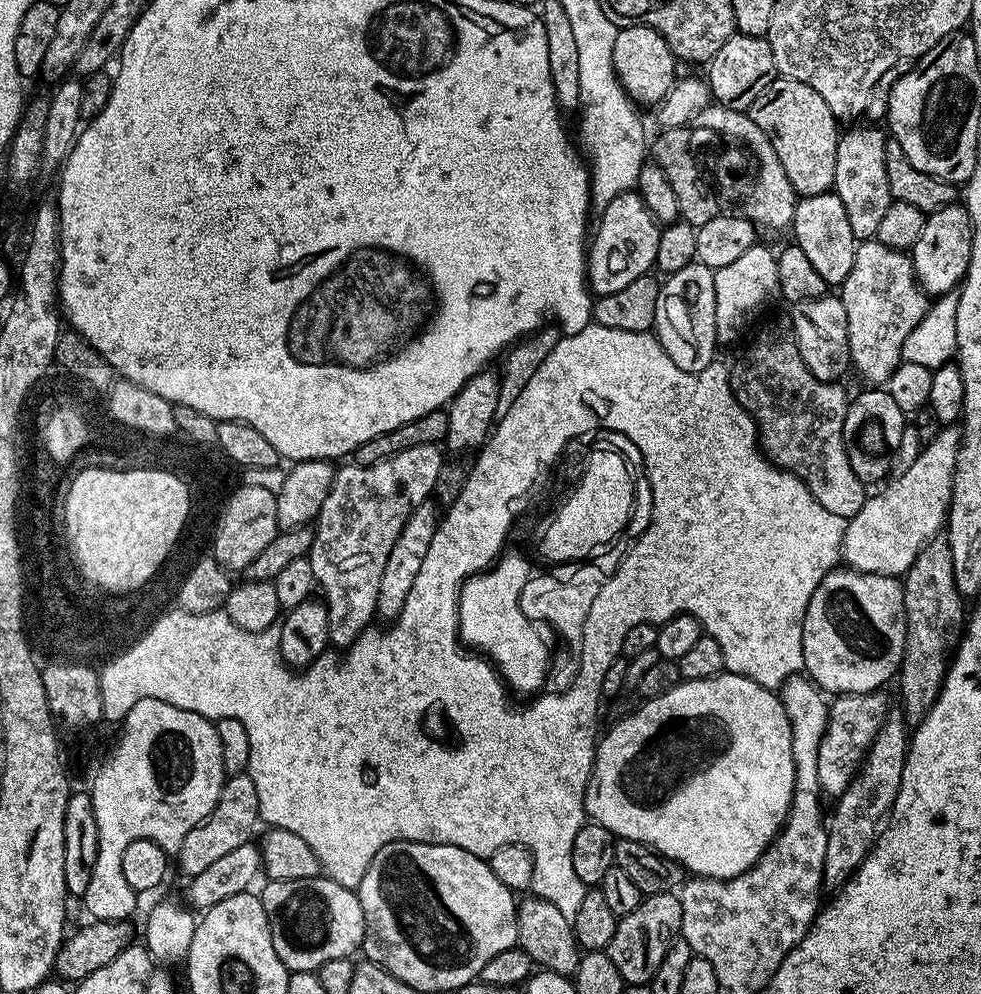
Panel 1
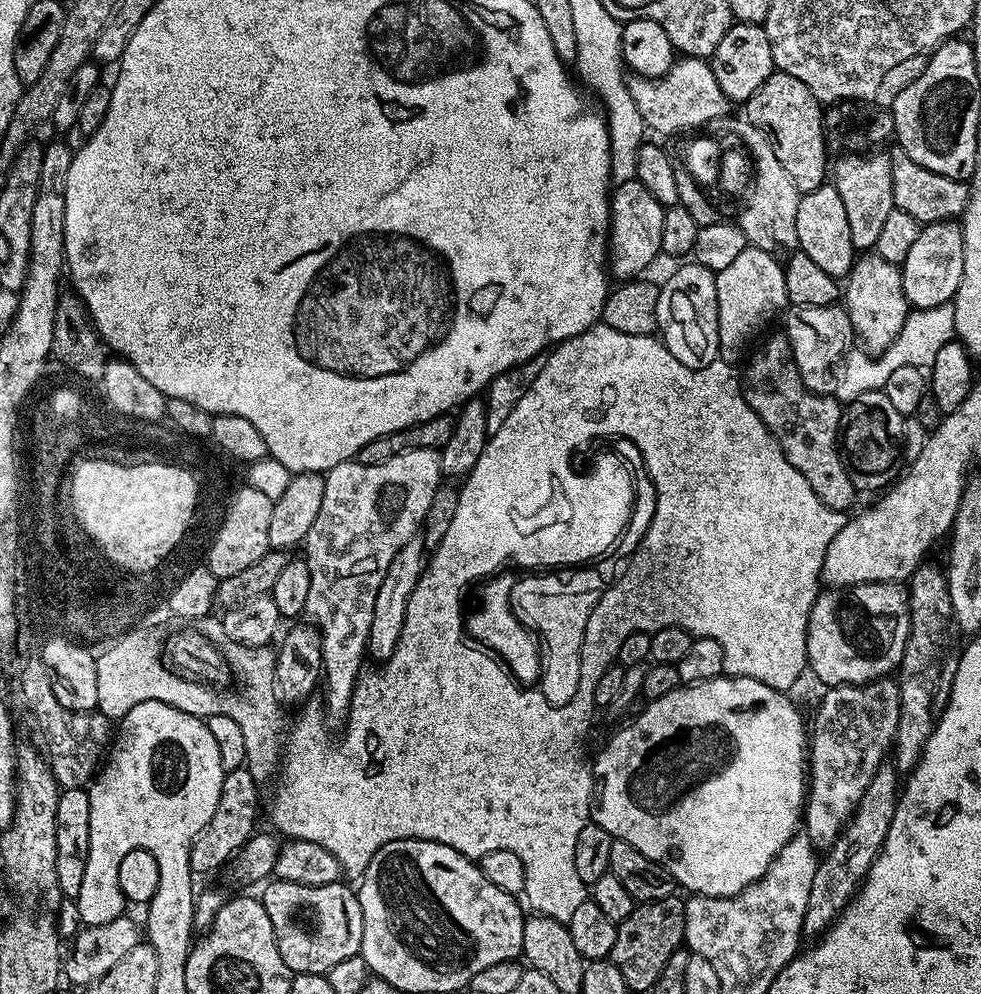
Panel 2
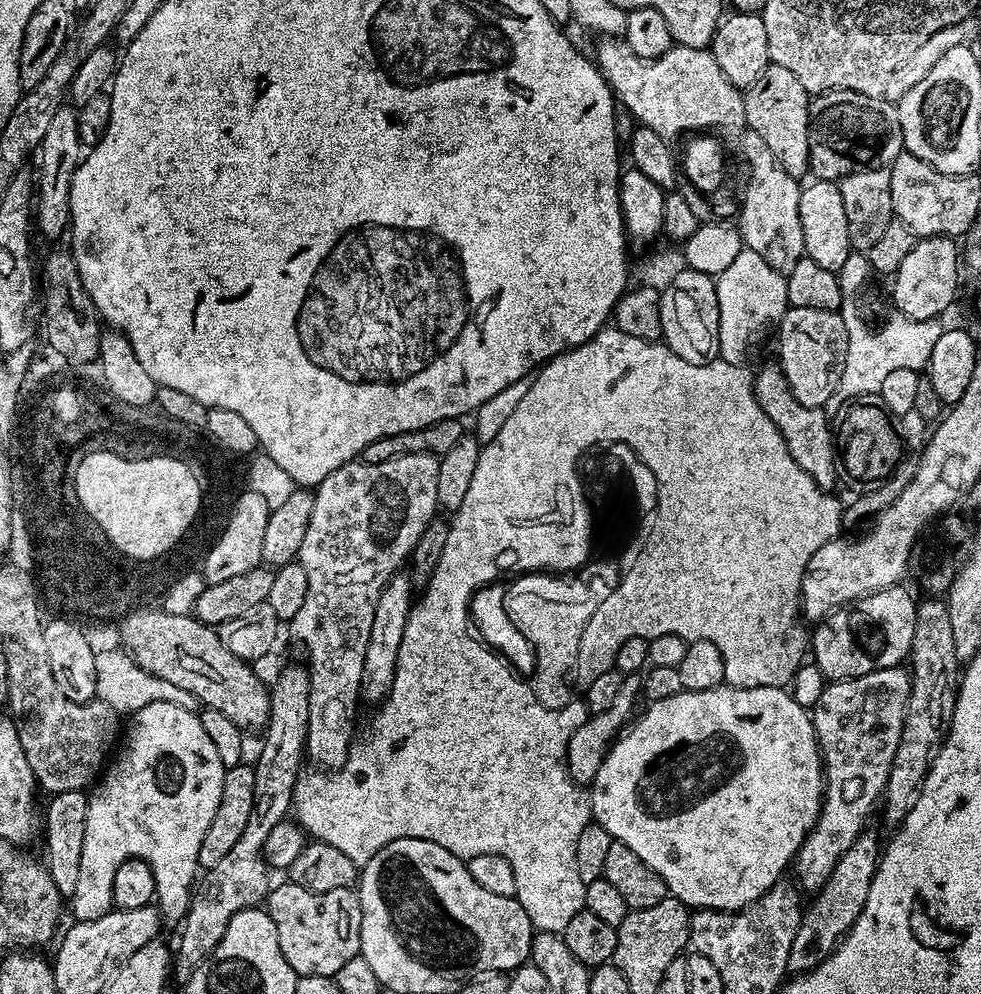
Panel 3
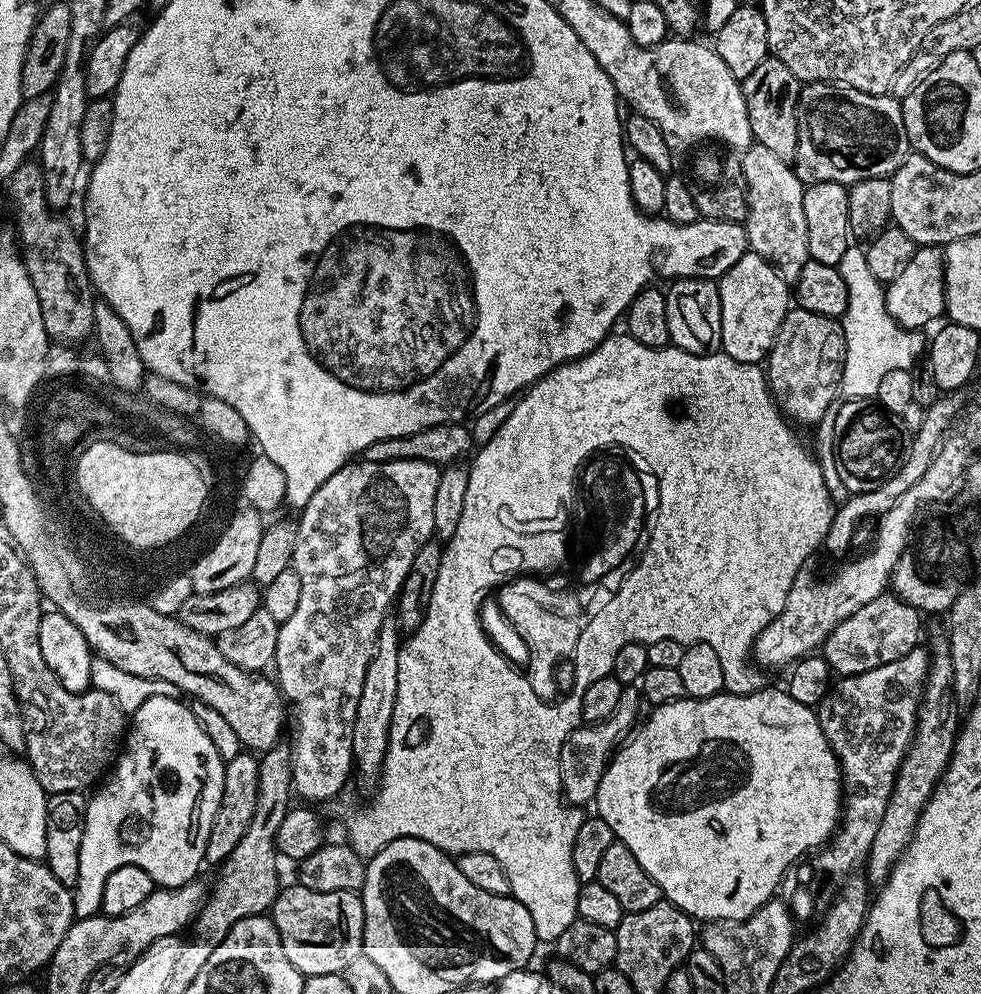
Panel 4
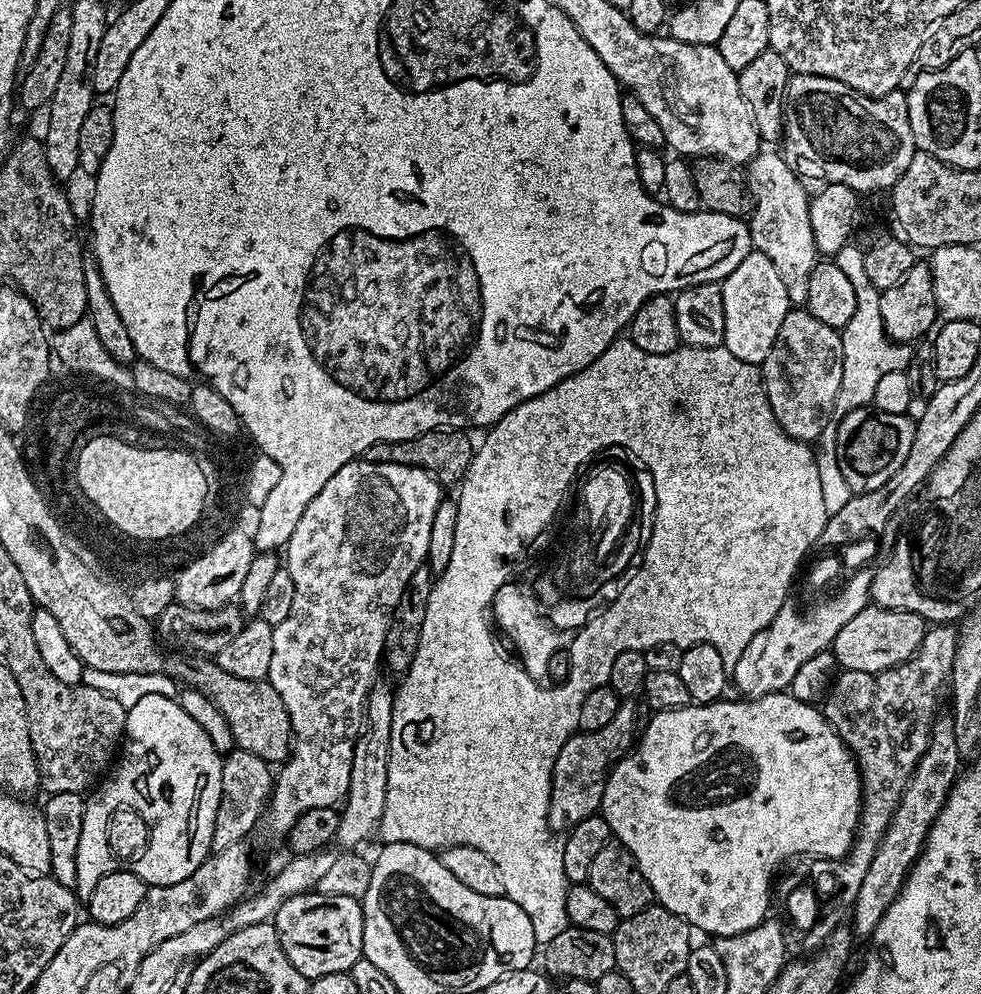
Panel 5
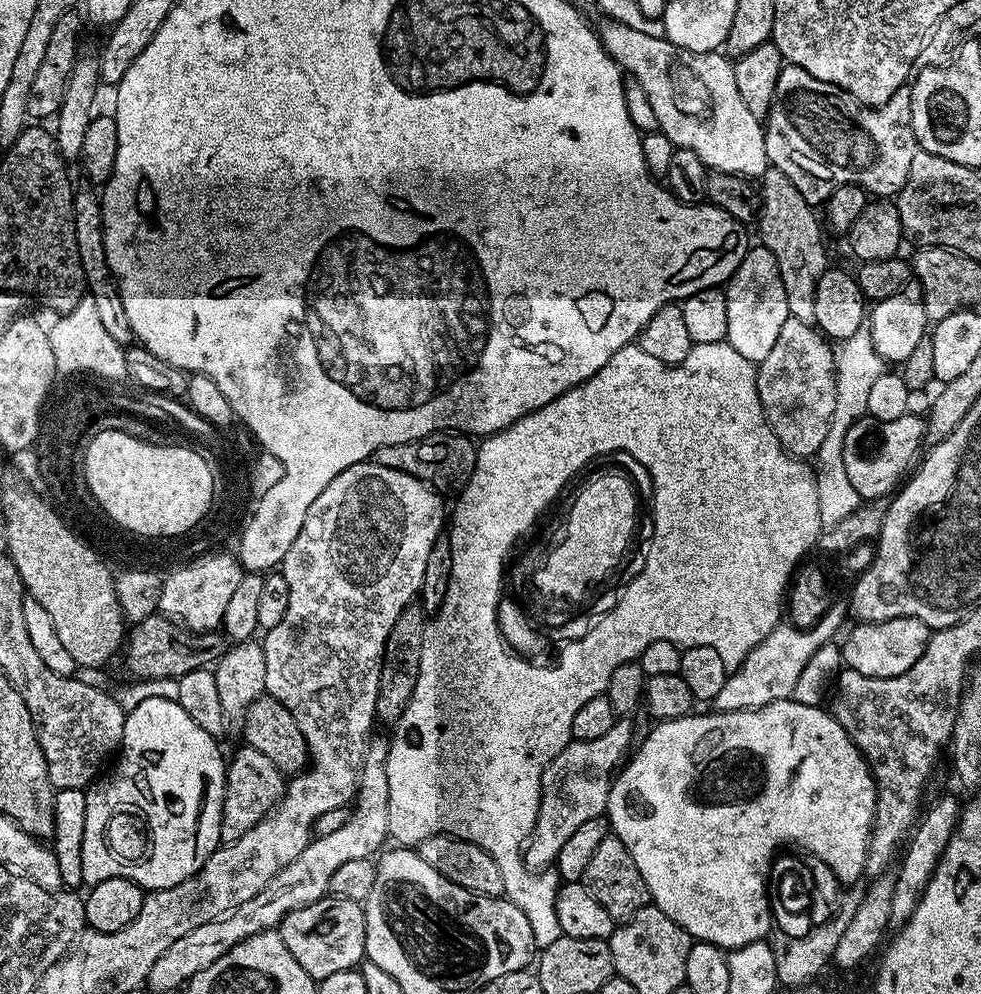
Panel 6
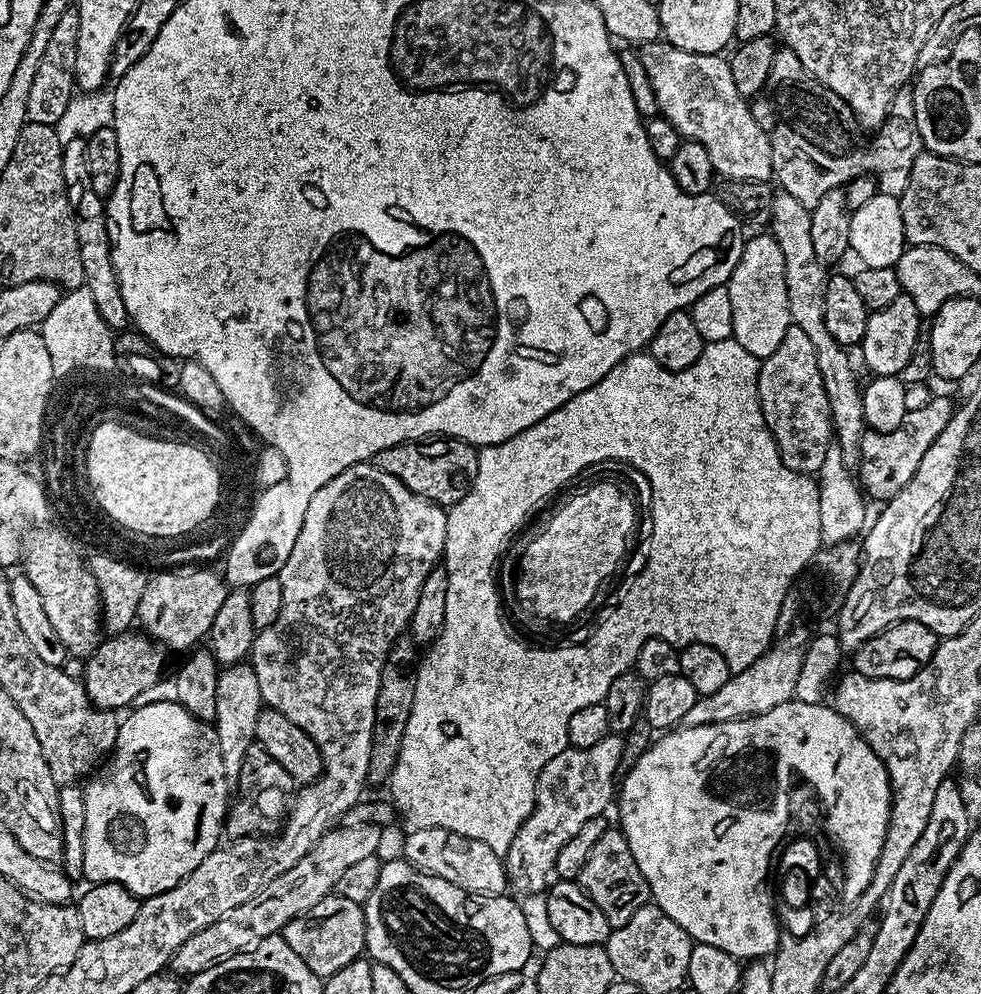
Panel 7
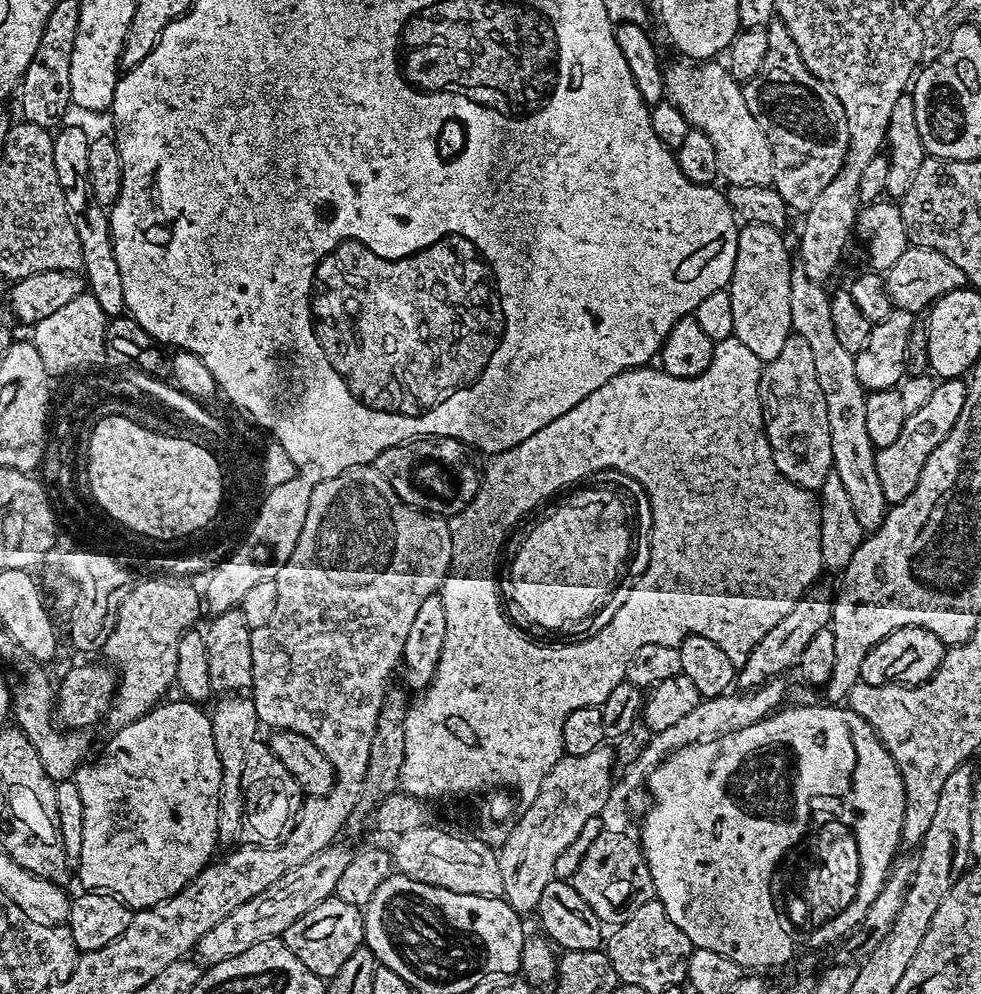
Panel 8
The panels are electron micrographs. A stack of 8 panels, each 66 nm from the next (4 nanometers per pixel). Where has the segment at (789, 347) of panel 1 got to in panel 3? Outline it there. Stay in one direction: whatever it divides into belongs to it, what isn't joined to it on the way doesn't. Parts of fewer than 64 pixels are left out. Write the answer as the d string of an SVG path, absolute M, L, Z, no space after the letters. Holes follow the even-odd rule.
M772 362L772 364L766 365L760 373L757 371L754 383L756 397L762 410L766 410L770 422L774 422L774 426L778 426L778 430L782 434L790 454L798 462L798 466L802 466L802 470L806 470L814 478L814 482L819 488L832 490L832 487L837 487L834 428L830 423L830 416L828 420L827 411L824 408L802 406L802 402L798 402L798 398L794 398L779 363Z

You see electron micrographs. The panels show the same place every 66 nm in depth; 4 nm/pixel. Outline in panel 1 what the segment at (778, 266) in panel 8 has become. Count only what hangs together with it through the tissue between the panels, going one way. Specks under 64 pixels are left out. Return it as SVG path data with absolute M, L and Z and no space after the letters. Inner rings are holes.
M756 243L746 254L734 258L730 266L722 266L714 271L714 326L716 343L732 344L748 328L748 323L771 302L777 299L778 286L777 253Z

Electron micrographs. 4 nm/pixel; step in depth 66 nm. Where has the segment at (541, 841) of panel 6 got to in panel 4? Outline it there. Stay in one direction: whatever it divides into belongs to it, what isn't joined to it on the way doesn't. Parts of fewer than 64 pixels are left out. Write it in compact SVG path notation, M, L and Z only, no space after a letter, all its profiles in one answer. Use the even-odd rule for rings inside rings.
M626 686L622 690L622 698L614 714L597 724L581 723L566 738L560 755L560 790L563 799L572 806L591 805L598 794L598 782L602 782L602 774L606 774L608 763L616 755L618 749L629 739L630 733L637 727L636 715L640 712L642 697L639 687Z

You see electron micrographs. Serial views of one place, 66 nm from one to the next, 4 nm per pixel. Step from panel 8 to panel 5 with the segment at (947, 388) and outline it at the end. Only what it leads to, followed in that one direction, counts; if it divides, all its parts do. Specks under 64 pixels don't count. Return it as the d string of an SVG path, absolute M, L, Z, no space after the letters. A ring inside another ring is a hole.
M875 406L850 410L839 417L836 426L836 453L842 478L850 485L853 494L878 490L894 478L895 472L906 462L910 454L910 442L914 442L915 423L905 414L886 414Z

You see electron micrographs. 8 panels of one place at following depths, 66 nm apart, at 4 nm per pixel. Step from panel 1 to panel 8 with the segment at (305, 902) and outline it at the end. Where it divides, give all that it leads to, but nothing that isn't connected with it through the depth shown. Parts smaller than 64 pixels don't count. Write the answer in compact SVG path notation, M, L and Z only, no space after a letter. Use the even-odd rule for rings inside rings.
M333 894L318 902L314 910L306 910L302 918L290 922L282 939L284 945L300 959L302 966L306 966L306 970L321 978L331 978L342 970L346 958L350 958L350 954L364 944L364 918L361 909L350 906L350 902L342 902Z

